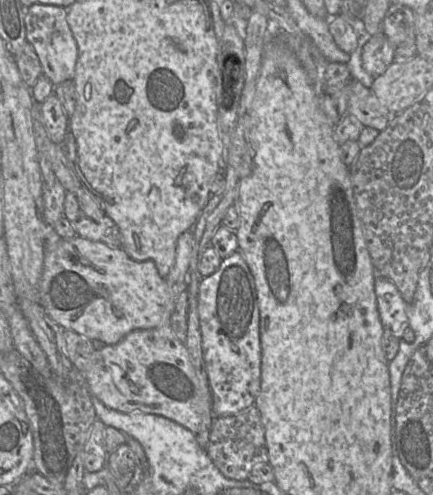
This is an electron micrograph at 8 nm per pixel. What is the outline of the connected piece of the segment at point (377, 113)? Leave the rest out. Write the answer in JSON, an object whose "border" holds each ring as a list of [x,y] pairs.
{"border":[[[354,78],[348,81],[347,113],[355,116],[363,126],[372,127],[378,131],[384,130],[399,114],[389,112],[370,88]]]}

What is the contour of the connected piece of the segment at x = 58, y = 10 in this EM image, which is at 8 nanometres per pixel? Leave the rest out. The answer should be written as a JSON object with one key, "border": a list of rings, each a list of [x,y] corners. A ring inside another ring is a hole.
{"border":[[[33,4],[25,15],[26,41],[34,48],[45,75],[55,86],[73,80],[78,46],[67,20],[67,9],[55,5]]]}

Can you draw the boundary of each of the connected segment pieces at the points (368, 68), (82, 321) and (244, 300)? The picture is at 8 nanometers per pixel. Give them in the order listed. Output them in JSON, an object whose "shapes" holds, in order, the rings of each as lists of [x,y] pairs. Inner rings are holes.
{"shapes":[[[[383,32],[368,37],[361,53],[364,70],[374,77],[383,74],[394,62],[395,49]]],[[[78,235],[60,239],[46,252],[39,291],[40,303],[55,323],[93,341],[95,345],[114,345],[134,330],[159,327],[170,321],[176,305],[170,297],[166,279],[159,275],[154,261],[135,261],[122,248],[112,248]]],[[[239,250],[222,259],[219,268],[201,280],[198,313],[214,417],[239,413],[255,404],[261,386],[262,359],[256,286]]]]}

